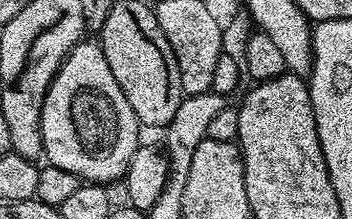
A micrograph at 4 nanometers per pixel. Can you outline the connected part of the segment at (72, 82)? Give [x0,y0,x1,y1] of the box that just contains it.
[41,42,141,186]

